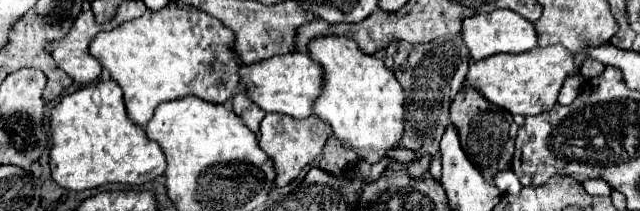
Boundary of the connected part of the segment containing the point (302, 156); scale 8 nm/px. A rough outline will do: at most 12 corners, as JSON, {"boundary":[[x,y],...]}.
{"boundary":[[279,113],[261,121],[259,147],[289,185],[323,151],[331,125]]}

